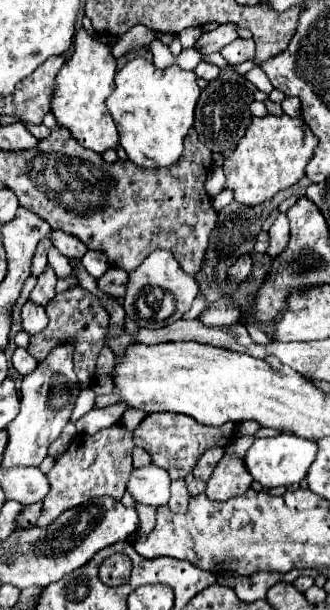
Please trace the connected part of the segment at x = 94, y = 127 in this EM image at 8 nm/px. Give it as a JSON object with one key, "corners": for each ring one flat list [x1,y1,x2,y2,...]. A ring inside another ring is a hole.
{"corners":[[77,30,75,34,75,52,67,64,57,74,57,84,53,92,51,112,57,118,57,126,63,126,71,136,81,142,83,148,103,154,105,150,115,150,119,146,119,134,111,114,107,112,105,98,115,88,115,70,117,62,111,54,111,48,95,40,87,30]]}

